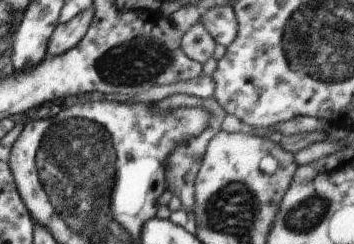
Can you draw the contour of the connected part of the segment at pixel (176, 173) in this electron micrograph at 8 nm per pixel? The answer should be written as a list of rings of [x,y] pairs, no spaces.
[[[173,94],[173,96],[163,98],[163,100],[159,102],[153,102],[149,104],[149,106],[151,106],[151,108],[157,108],[157,110],[161,110],[161,112],[163,112],[163,110],[177,110],[177,108],[203,108],[203,110],[207,110],[207,112],[211,114],[212,121],[209,122],[209,126],[207,126],[199,136],[195,136],[195,138],[187,140],[185,144],[177,146],[177,148],[167,156],[165,164],[166,190],[179,198],[182,203],[182,209],[187,211],[192,221],[194,216],[193,212],[195,212],[195,210],[193,210],[193,206],[195,206],[195,178],[197,178],[197,172],[199,172],[199,168],[201,168],[201,164],[203,164],[203,156],[205,156],[205,152],[207,152],[209,142],[222,130],[221,125],[226,114],[214,97],[203,99],[188,96],[187,94]]]

